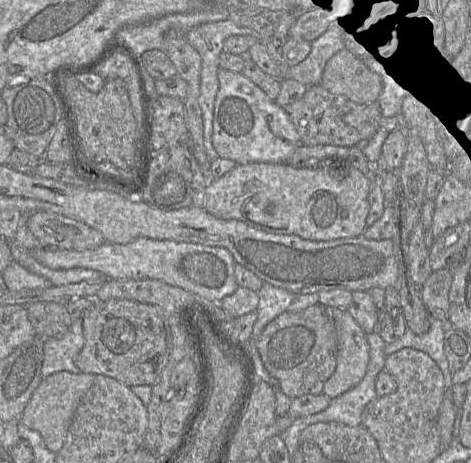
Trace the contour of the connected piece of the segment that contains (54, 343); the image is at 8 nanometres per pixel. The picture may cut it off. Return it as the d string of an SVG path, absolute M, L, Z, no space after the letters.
M82 318L73 321L67 333L61 338L48 338L44 344L42 363L43 379L49 375L68 371L79 374L81 370L75 365L75 358L84 346Z

